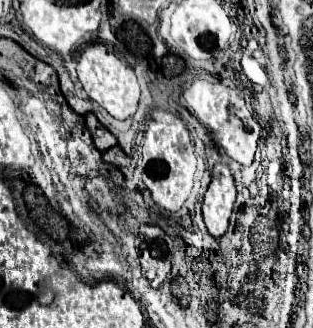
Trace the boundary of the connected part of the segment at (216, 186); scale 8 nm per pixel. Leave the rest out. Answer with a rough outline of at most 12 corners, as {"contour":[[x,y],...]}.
{"contour":[[217,163],[203,197],[203,219],[213,237],[227,231],[235,205],[231,169]]}

